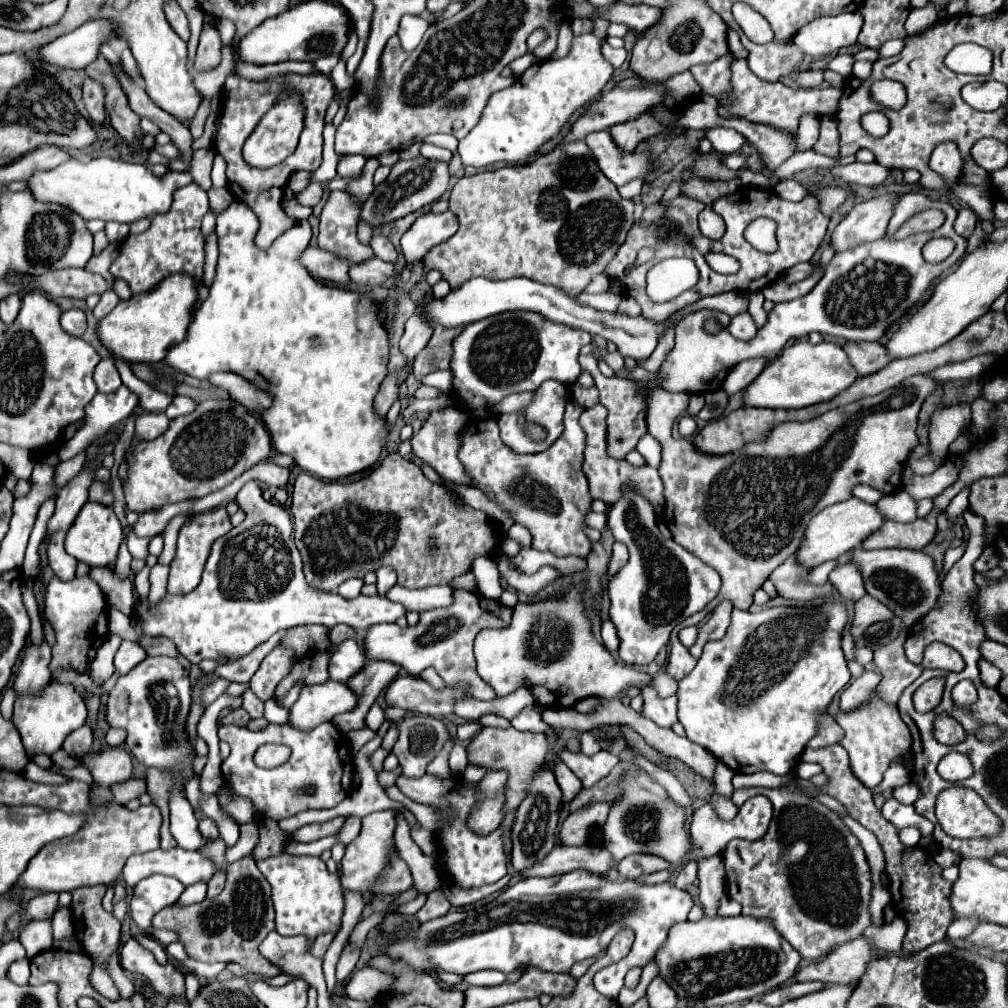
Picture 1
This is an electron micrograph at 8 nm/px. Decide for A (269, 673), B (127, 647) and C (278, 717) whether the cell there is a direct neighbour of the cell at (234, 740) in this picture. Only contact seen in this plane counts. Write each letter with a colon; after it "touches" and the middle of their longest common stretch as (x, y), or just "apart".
A: apart
B: apart
C: touches (279, 724)

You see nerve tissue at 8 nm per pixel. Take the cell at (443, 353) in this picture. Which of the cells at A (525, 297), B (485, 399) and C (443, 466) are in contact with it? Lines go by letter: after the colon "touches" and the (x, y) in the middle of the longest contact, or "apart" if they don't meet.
A: touches (449, 326)
B: touches (452, 347)
C: apart

